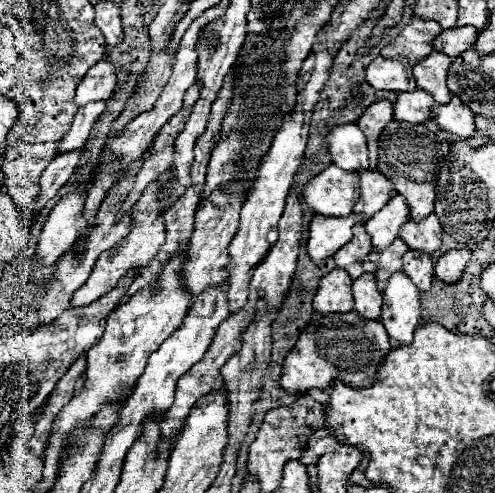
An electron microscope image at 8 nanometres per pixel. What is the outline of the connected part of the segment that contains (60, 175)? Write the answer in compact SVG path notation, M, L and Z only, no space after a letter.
M80 151L64 153L52 159L52 163L46 167L46 171L40 177L40 195L34 205L34 215L38 215L44 209L44 205L58 193L58 189L68 181L78 161L80 161Z

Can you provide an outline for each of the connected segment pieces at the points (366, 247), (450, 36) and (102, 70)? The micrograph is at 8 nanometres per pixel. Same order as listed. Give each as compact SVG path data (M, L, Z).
M356 223L352 231L352 239L336 251L334 261L338 267L346 269L352 279L356 279L366 271L376 271L376 265L370 259L366 259L368 253L372 251L372 243L368 233L364 231L364 223Z
M452 27L452 29L444 29L436 41L432 41L436 51L446 53L448 57L458 57L460 53L472 49L474 41L476 41L478 31L474 27Z
M98 61L82 79L82 83L76 87L74 101L78 107L84 107L92 101L108 101L114 89L116 89L114 67L106 61Z

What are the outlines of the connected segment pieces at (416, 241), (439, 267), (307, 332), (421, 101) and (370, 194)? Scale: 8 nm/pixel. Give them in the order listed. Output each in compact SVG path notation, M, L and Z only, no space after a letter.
M430 213L428 217L424 217L422 221L406 221L400 227L400 239L416 251L422 253L432 253L436 249L440 249L442 245L442 227L440 221L434 213Z
M450 249L444 255L440 255L440 259L434 267L434 275L446 283L456 283L464 271L464 265L468 259L470 259L468 249Z
M356 311L330 313L300 333L300 341L284 361L280 385L288 393L306 393L312 387L326 389L334 379L352 387L368 387L376 381L376 367L388 351L390 337L380 321L364 319Z
M422 89L396 93L394 119L408 121L408 123L424 123L426 119L430 119L432 105L434 105L432 95L422 91Z
M370 169L360 171L358 177L360 177L360 199L354 205L354 211L370 219L390 199L392 183L382 173L370 171Z

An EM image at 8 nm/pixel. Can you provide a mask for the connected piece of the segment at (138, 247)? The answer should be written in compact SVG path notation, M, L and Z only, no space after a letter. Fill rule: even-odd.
M166 171L166 173L162 173L156 181L152 181L152 183L144 189L142 197L138 199L138 203L136 203L136 205L132 207L132 211L130 211L130 213L132 213L130 233L128 233L126 237L122 237L112 249L104 251L104 253L98 257L98 261L96 261L96 265L94 265L88 281L74 293L74 297L72 297L72 301L70 301L72 307L84 307L84 305L94 303L94 301L100 299L104 293L108 293L110 289L114 289L122 275L126 275L128 271L142 271L142 269L156 257L158 249L164 245L164 221L162 221L162 215L160 215L160 205L158 205L156 189L158 189L164 181L168 181L170 177L172 177L172 173Z

